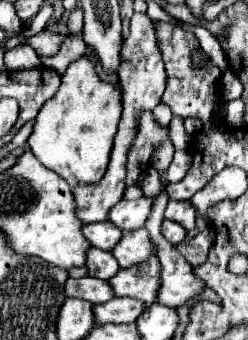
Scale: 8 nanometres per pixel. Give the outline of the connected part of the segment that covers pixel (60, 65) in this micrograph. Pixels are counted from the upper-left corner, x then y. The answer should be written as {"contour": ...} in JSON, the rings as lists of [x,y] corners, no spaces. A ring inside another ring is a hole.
{"contour":[[[76,36],[76,38],[66,38],[66,42],[62,44],[62,50],[54,56],[54,58],[40,58],[42,60],[42,64],[46,66],[46,68],[52,68],[52,70],[56,70],[58,74],[64,74],[66,72],[66,68],[74,62],[74,60],[78,60],[78,58],[82,58],[82,56],[86,56],[86,42],[82,42],[82,38],[80,36]]]}

